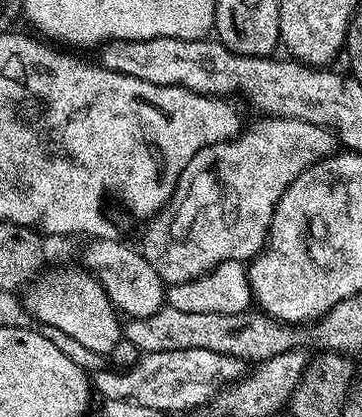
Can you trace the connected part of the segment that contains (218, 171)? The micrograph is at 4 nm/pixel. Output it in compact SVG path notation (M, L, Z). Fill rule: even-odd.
M265 116L260 120L262 122L255 123L250 130L249 127L242 129L237 137L230 138L227 142L213 144L195 152L195 156L187 160L187 168L183 168L171 200L158 214L148 219L146 226L149 227L141 234L139 249L147 264L159 272L162 282L169 286L183 284L211 272L211 268L227 260L248 263L256 258L265 247L269 225L283 192L287 192L289 185L305 169L338 149L338 135L326 126L294 118Z

